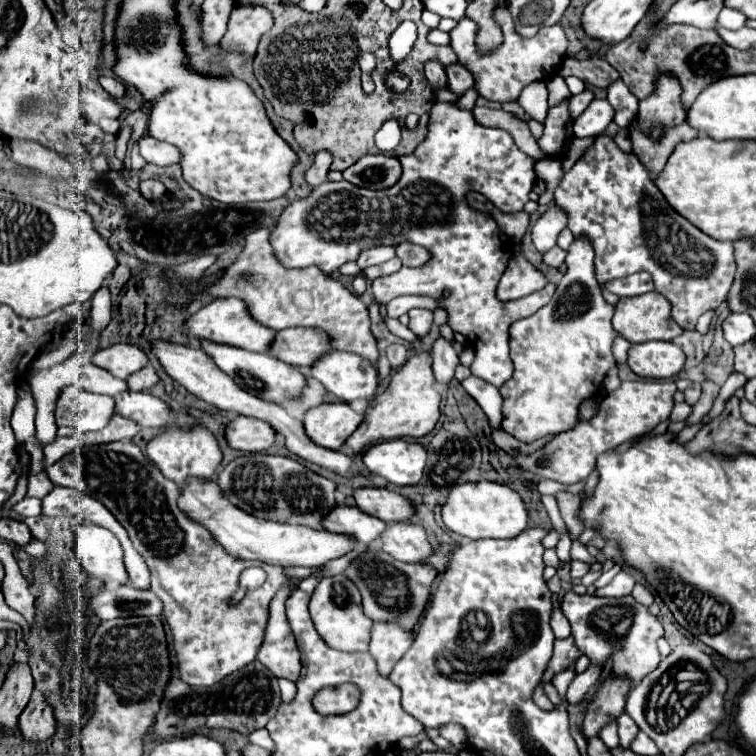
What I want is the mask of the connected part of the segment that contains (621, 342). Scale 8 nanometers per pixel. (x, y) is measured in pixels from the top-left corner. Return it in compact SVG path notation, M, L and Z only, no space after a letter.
M617 338L615 340L615 344L613 344L613 354L615 354L615 360L617 360L617 364L623 364L625 360L627 360L627 350L629 350L629 342L625 340L625 338Z

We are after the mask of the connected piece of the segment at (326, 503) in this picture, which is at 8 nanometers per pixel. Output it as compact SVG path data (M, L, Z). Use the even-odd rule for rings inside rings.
M239 456L221 470L217 484L231 504L253 516L273 522L303 524L315 530L323 530L319 522L335 506L335 482L311 472L307 466L287 456Z

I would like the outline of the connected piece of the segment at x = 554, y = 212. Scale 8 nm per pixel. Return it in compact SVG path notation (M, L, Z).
M557 206L547 208L539 220L535 222L531 234L533 234L533 244L539 252L547 252L557 244L557 236L559 232L567 226L567 216L563 210L559 210Z

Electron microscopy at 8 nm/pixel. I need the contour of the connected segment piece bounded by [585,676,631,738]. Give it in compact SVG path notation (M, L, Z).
M609 676L601 690L597 692L593 704L587 710L585 716L585 736L595 738L601 732L601 726L609 722L609 718L619 718L619 714L625 710L625 698L629 694L629 682L621 678Z

